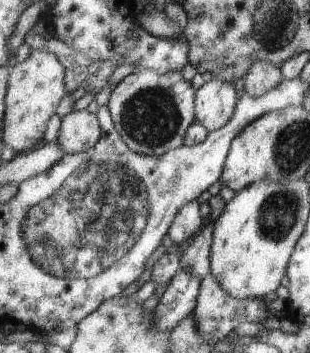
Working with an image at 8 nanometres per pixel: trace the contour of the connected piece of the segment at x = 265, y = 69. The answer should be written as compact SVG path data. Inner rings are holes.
M256 61L243 81L245 82L245 92L252 96L260 96L274 87L281 87L285 78L278 65L270 63L270 61Z

